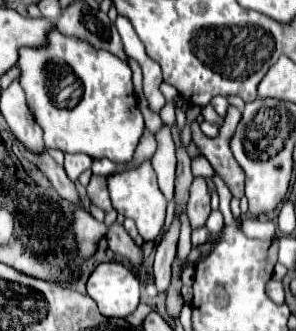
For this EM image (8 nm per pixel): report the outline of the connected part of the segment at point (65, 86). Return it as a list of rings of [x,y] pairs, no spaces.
[[[58,30],[46,34],[46,42],[40,48],[20,48],[18,50],[18,70],[20,86],[26,92],[26,104],[44,130],[46,148],[58,148],[62,152],[84,152],[90,158],[110,158],[112,162],[124,164],[132,160],[132,154],[142,136],[142,114],[138,110],[132,70],[130,66],[112,52],[94,48],[76,36],[64,36]]]

